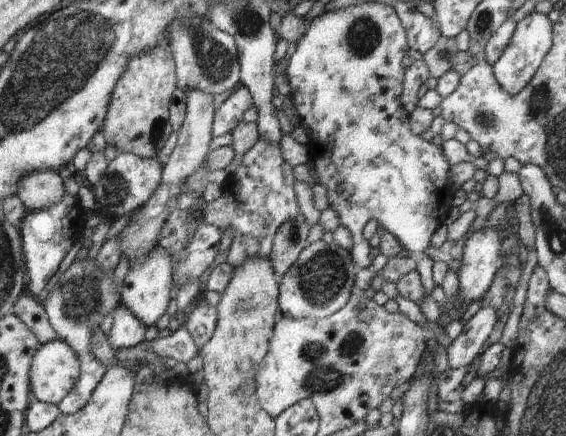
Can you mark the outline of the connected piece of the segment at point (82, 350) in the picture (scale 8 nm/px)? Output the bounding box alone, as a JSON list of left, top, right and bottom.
[43,258,121,415]

